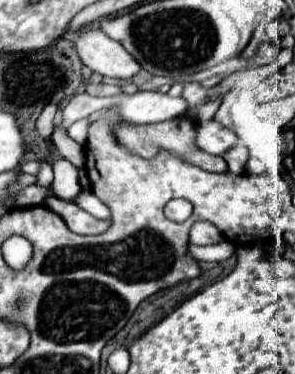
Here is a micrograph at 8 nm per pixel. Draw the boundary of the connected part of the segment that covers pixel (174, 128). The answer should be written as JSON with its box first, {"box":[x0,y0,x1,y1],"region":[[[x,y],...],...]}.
{"box":[117,117,227,173],"region":[[[187,117],[171,119],[171,121],[163,121],[163,123],[151,123],[151,125],[121,127],[121,129],[117,129],[117,139],[119,139],[119,143],[127,145],[127,149],[135,151],[143,159],[149,159],[151,153],[157,153],[163,147],[163,149],[187,159],[189,163],[195,163],[195,165],[203,167],[205,171],[213,171],[213,173],[225,173],[227,171],[227,163],[225,163],[223,157],[207,155],[205,151],[199,151],[199,147],[195,147],[195,125]]]}

